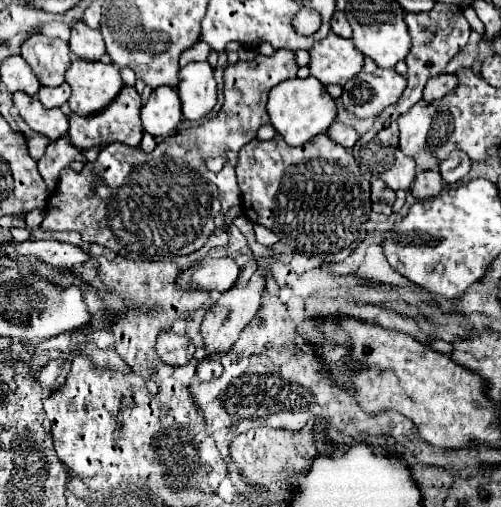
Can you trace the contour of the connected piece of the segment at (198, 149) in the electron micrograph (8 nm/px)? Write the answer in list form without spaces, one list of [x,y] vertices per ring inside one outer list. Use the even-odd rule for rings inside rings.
[[[281,48],[275,50],[271,56],[257,54],[251,62],[237,62],[233,66],[225,68],[225,102],[219,114],[211,120],[207,120],[201,126],[183,128],[175,134],[167,136],[157,144],[157,148],[151,154],[145,154],[141,148],[125,146],[125,144],[109,144],[101,150],[99,158],[91,164],[85,164],[83,172],[77,174],[71,168],[63,168],[59,176],[59,184],[53,190],[49,202],[47,202],[47,216],[41,222],[43,230],[75,230],[83,236],[89,244],[101,244],[117,254],[121,254],[127,260],[171,260],[175,256],[191,254],[199,250],[205,240],[215,232],[215,216],[217,216],[217,228],[223,224],[225,212],[241,202],[241,192],[235,180],[235,164],[239,150],[251,142],[257,136],[259,126],[269,124],[267,114],[267,94],[273,86],[287,78],[297,76],[297,58],[293,50]],[[225,154],[229,162],[225,168],[217,174],[209,172],[205,166],[207,158],[215,158]],[[93,172],[101,174],[105,178],[105,184],[97,184],[97,194],[91,194],[89,186],[95,182]]]

